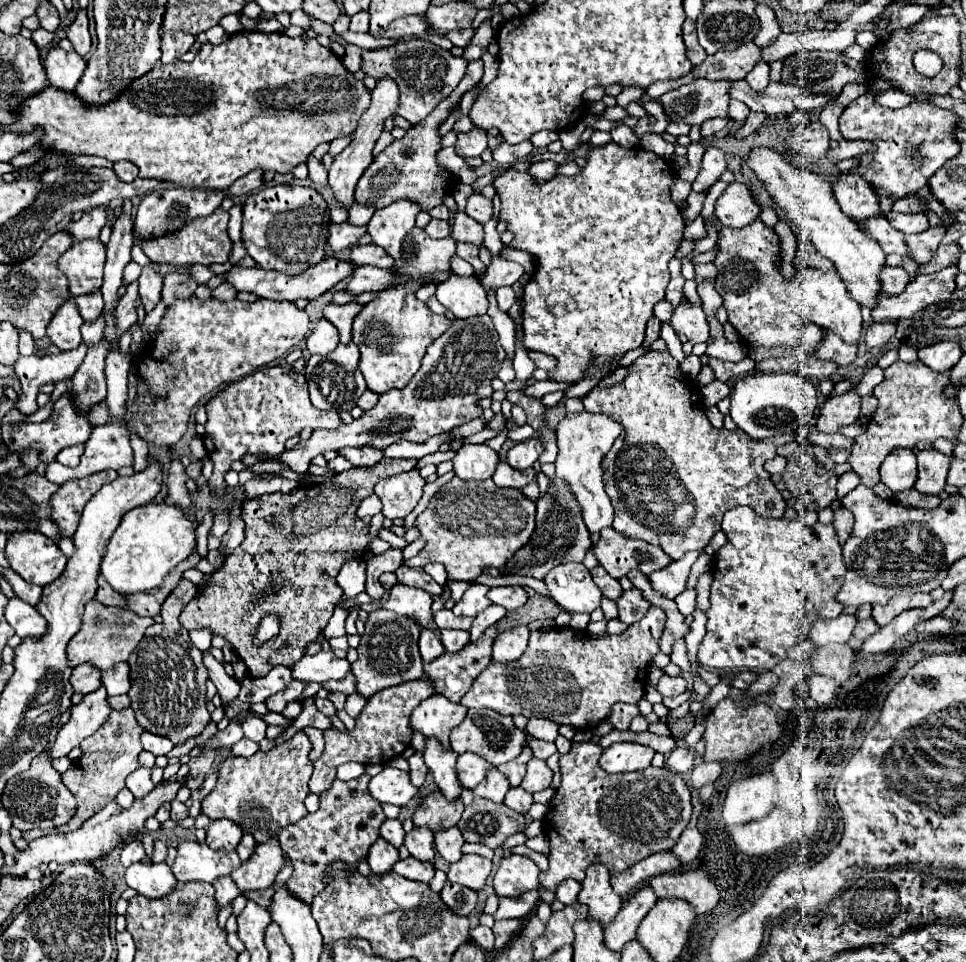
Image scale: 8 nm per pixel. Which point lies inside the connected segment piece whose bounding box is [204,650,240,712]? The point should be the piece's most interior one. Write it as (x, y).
(228, 688)

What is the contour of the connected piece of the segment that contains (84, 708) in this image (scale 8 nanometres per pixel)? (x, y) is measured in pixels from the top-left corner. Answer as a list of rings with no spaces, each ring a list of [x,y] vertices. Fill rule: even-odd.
[[[98,688],[92,694],[86,694],[78,706],[72,706],[70,720],[58,730],[54,744],[46,748],[48,758],[66,756],[72,748],[76,748],[84,738],[94,734],[110,714],[110,706],[106,702],[104,688]]]

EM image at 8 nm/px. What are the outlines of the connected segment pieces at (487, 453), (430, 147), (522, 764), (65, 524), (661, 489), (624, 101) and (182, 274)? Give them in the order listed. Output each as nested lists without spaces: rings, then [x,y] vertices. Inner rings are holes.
[[[462,444],[452,458],[454,474],[462,480],[484,480],[496,470],[498,454],[486,444]]]
[[[482,60],[470,62],[466,76],[460,80],[460,86],[456,86],[456,90],[448,98],[444,98],[444,102],[440,102],[440,106],[436,106],[436,114],[432,114],[432,118],[424,118],[424,122],[418,122],[412,130],[406,132],[406,136],[402,140],[392,142],[380,156],[374,158],[374,162],[366,168],[366,172],[362,174],[362,178],[356,184],[356,192],[354,192],[356,202],[374,204],[376,208],[384,208],[396,200],[414,200],[426,212],[432,206],[442,204],[442,198],[448,192],[452,192],[454,186],[446,178],[440,176],[442,168],[436,164],[436,152],[440,150],[438,126],[442,124],[442,120],[448,118],[450,106],[454,102],[458,102],[462,98],[462,94],[468,92],[476,82],[480,82],[482,74],[484,74]]]
[[[526,746],[516,760],[510,760],[510,762],[498,766],[498,770],[508,776],[508,780],[510,780],[512,786],[520,786],[520,778],[524,778],[522,774],[524,774],[524,770],[526,770],[526,762],[528,762],[528,758],[532,756],[532,754],[528,754],[528,748],[530,748],[530,746]]]
[[[115,470],[96,472],[92,476],[80,478],[80,480],[68,480],[64,482],[56,494],[50,498],[52,514],[50,518],[58,526],[60,538],[72,538],[80,520],[80,514],[86,506],[86,502],[105,484],[112,482],[118,476]]]
[[[648,350],[642,358],[634,360],[628,366],[628,374],[620,384],[608,388],[592,388],[592,392],[584,396],[584,408],[588,412],[612,414],[626,428],[626,432],[620,436],[622,446],[612,446],[610,454],[604,458],[604,484],[606,488],[614,484],[618,492],[618,498],[610,498],[614,506],[612,528],[618,534],[624,534],[624,538],[656,544],[672,560],[680,560],[688,550],[704,548],[720,530],[724,512],[734,506],[750,506],[766,518],[784,516],[786,500],[770,482],[770,474],[764,470],[762,464],[768,458],[776,456],[778,446],[792,442],[794,433],[752,440],[740,428],[716,430],[706,418],[700,391],[688,382],[668,350]]]
[[[624,88],[624,90],[618,94],[616,102],[618,102],[618,106],[626,108],[630,102],[638,102],[642,94],[644,94],[644,90],[640,90],[640,88]]]
[[[190,264],[176,266],[176,270],[164,276],[162,300],[166,306],[170,306],[176,298],[190,298],[196,288],[198,288],[198,282],[190,276]]]

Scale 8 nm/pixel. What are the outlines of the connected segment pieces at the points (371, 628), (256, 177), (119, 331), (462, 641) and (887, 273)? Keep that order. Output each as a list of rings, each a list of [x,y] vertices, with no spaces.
[[[386,608],[368,612],[366,632],[360,636],[358,660],[352,664],[352,672],[356,674],[360,694],[370,698],[378,690],[422,678],[422,656],[418,652],[420,630],[422,626],[414,618],[392,614]]]
[[[252,170],[248,174],[244,174],[242,178],[238,178],[230,188],[228,188],[228,196],[236,198],[236,196],[246,196],[252,194],[254,190],[258,190],[262,186],[262,176],[264,170]]]
[[[136,282],[134,284],[128,284],[128,292],[126,296],[120,298],[118,306],[116,306],[116,314],[114,314],[114,324],[116,324],[116,336],[120,338],[128,326],[132,326],[138,318],[136,318],[136,308],[134,308],[134,302],[138,300],[140,296],[136,294]]]
[[[440,630],[440,640],[446,648],[446,652],[462,650],[470,642],[470,632],[464,630]]]
[[[884,266],[880,272],[880,292],[882,294],[900,294],[910,280],[912,278],[904,268]]]

